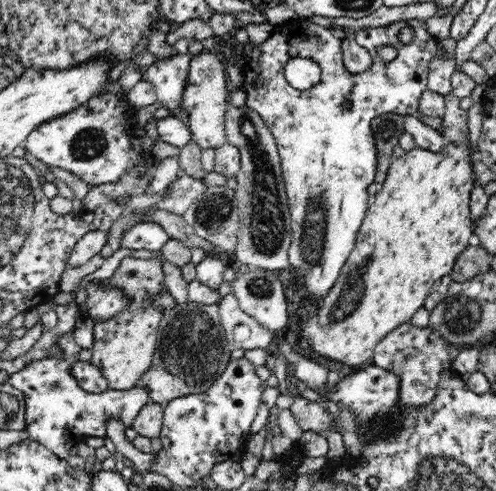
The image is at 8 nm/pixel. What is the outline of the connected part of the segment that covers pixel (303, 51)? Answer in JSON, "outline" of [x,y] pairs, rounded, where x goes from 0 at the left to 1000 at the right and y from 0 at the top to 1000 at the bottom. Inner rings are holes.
{"outline":[[[605,33],[587,45],[554,51],[544,73],[524,90],[512,90],[502,79],[484,88],[466,73],[452,81],[454,92],[448,92],[440,108],[454,128],[484,138],[488,171],[482,181],[496,189],[498,218],[522,232],[556,283],[587,432],[583,536],[597,546],[601,558],[615,564],[615,578],[625,595],[619,621],[625,623],[635,623],[635,617],[677,576],[690,542],[718,499],[722,468],[746,422],[742,381],[756,369],[762,322],[750,246],[774,230],[794,228],[806,236],[841,232],[847,198],[861,185],[865,128],[887,100],[883,79],[863,67],[855,39],[841,39],[837,45],[806,41],[766,55],[718,59],[714,65],[718,88],[748,108],[752,130],[734,149],[710,151],[698,143],[688,98],[688,88],[700,69],[692,59],[649,55],[625,37]],[[815,51],[833,55],[837,71],[835,84],[817,94],[802,81],[802,63]],[[774,92],[798,100],[796,118],[784,126],[774,126],[762,110],[762,100]],[[593,116],[617,116],[641,128],[649,153],[641,173],[633,173],[621,185],[601,185],[579,169],[577,128]],[[700,208],[706,220],[696,222],[694,214]]]}

